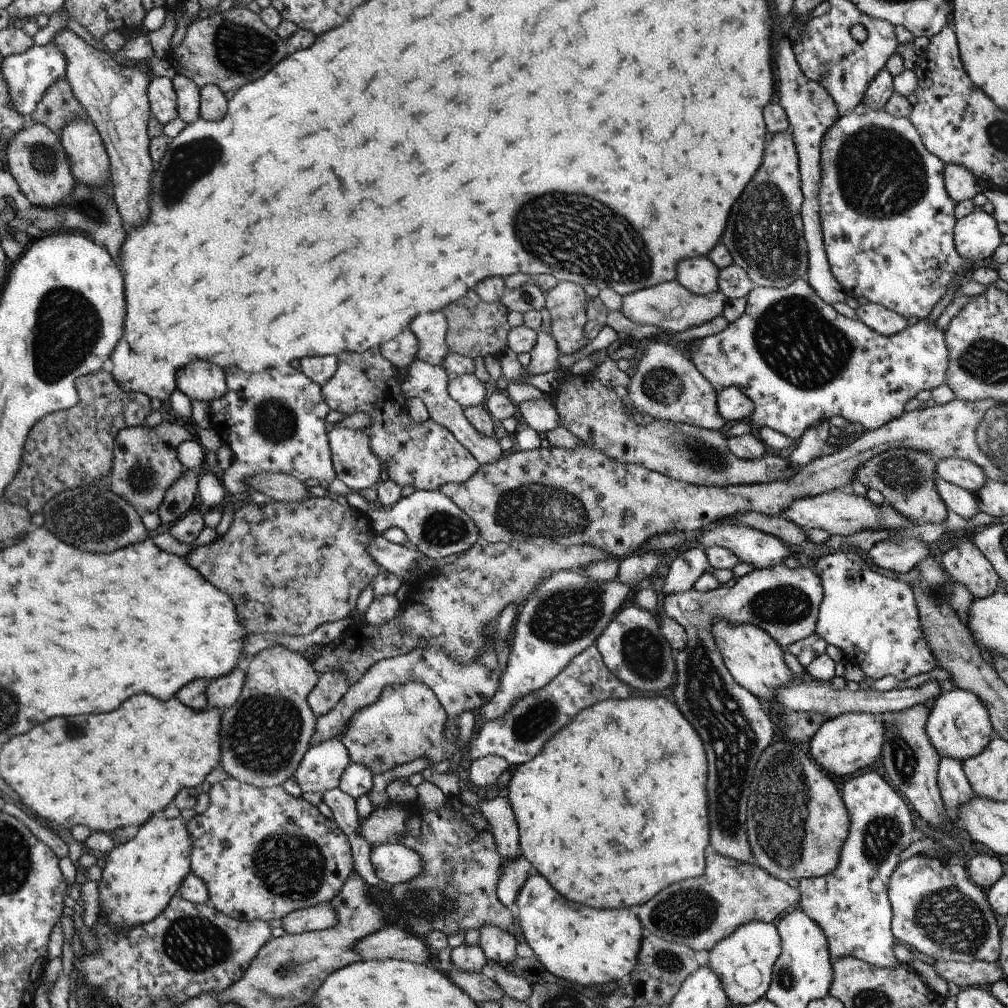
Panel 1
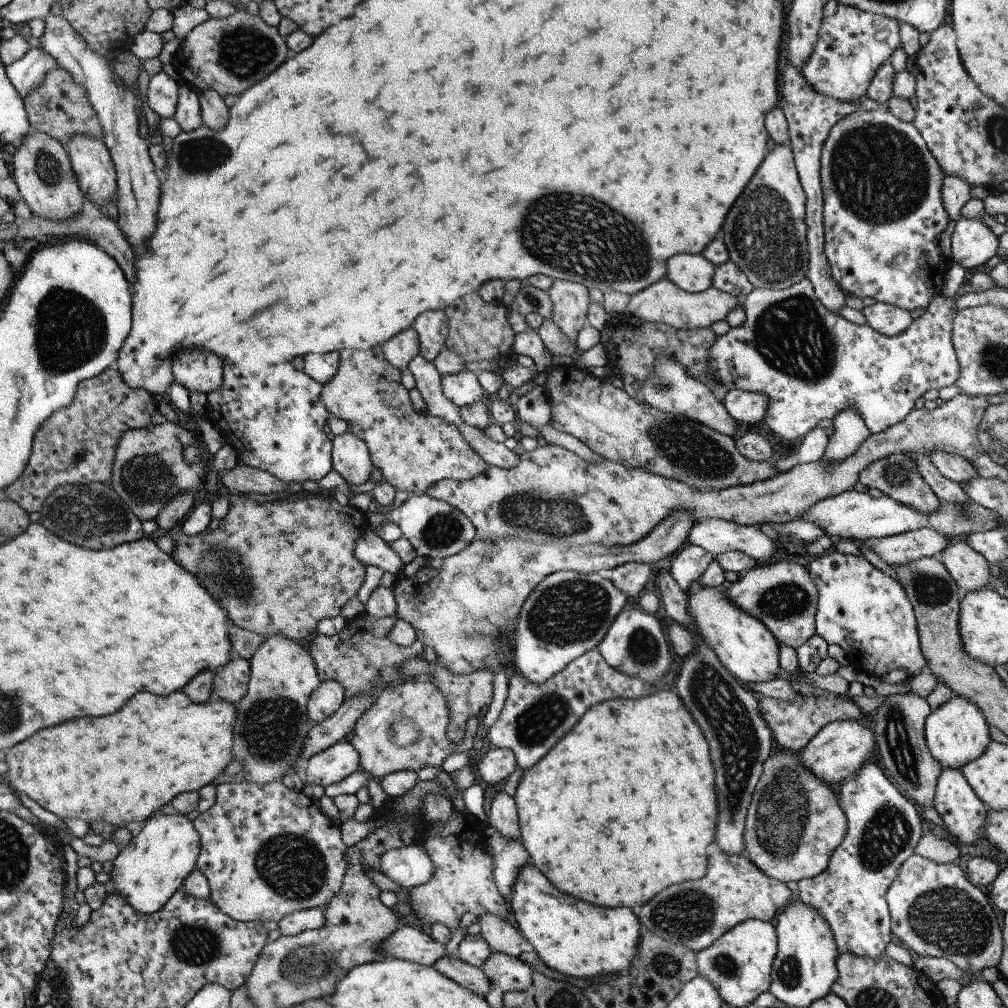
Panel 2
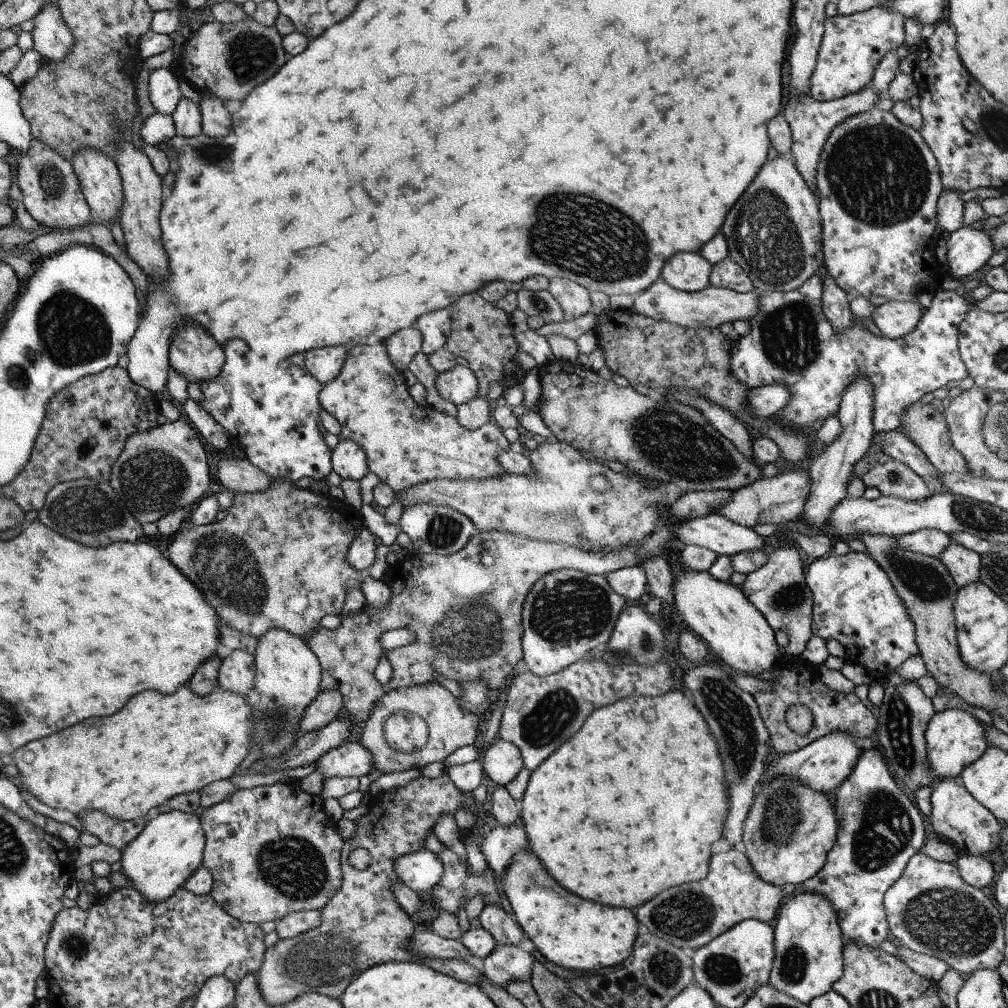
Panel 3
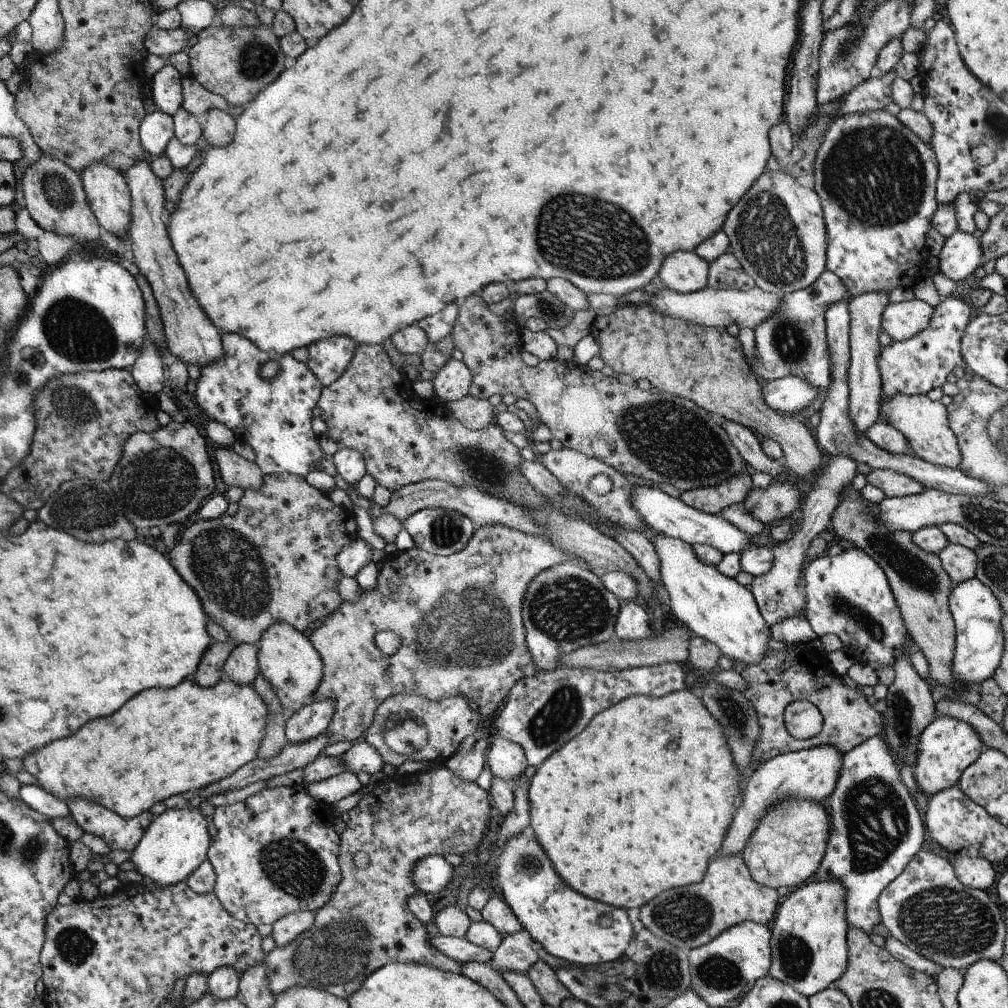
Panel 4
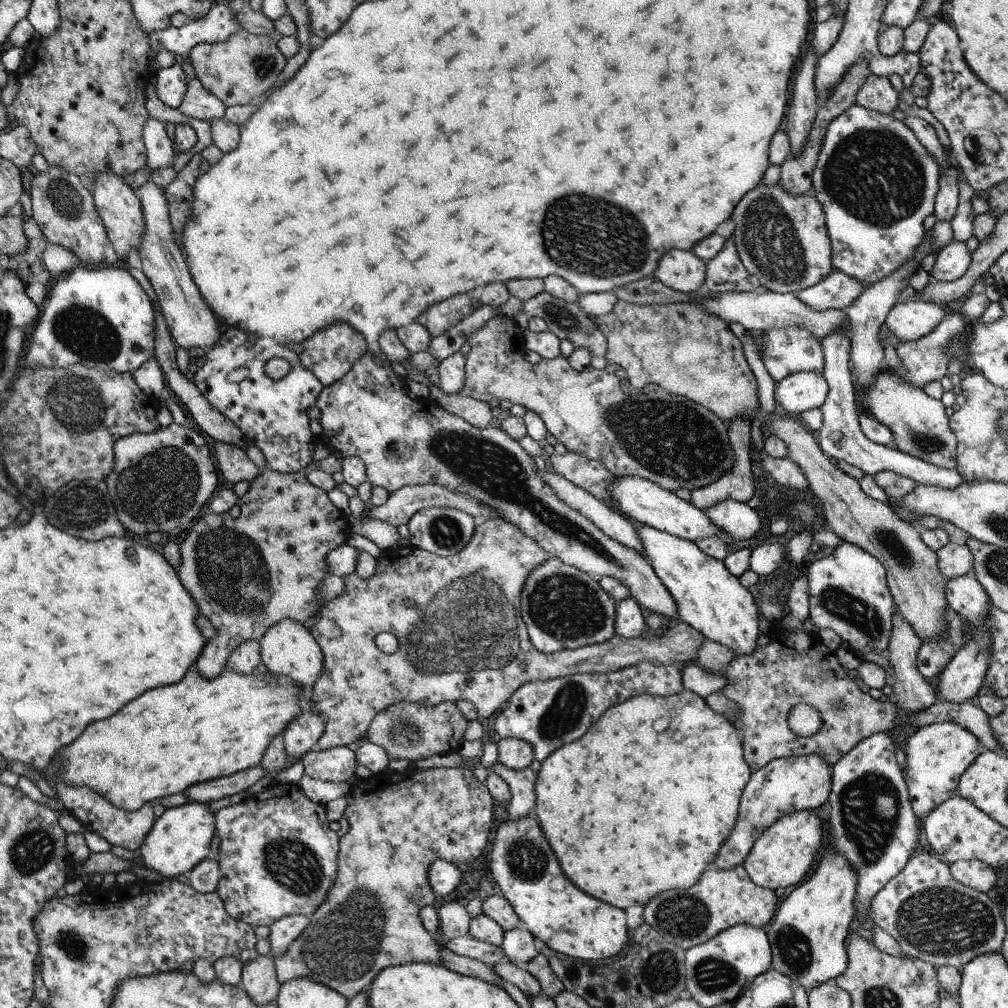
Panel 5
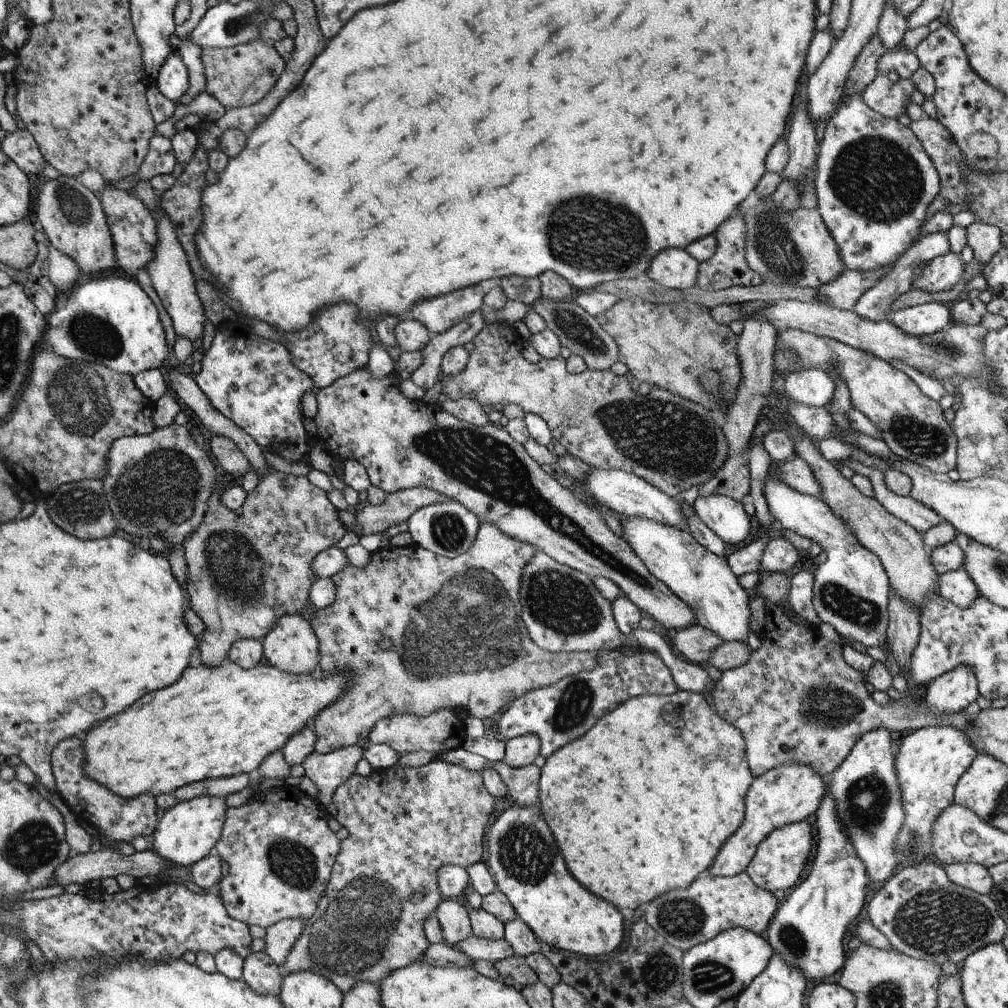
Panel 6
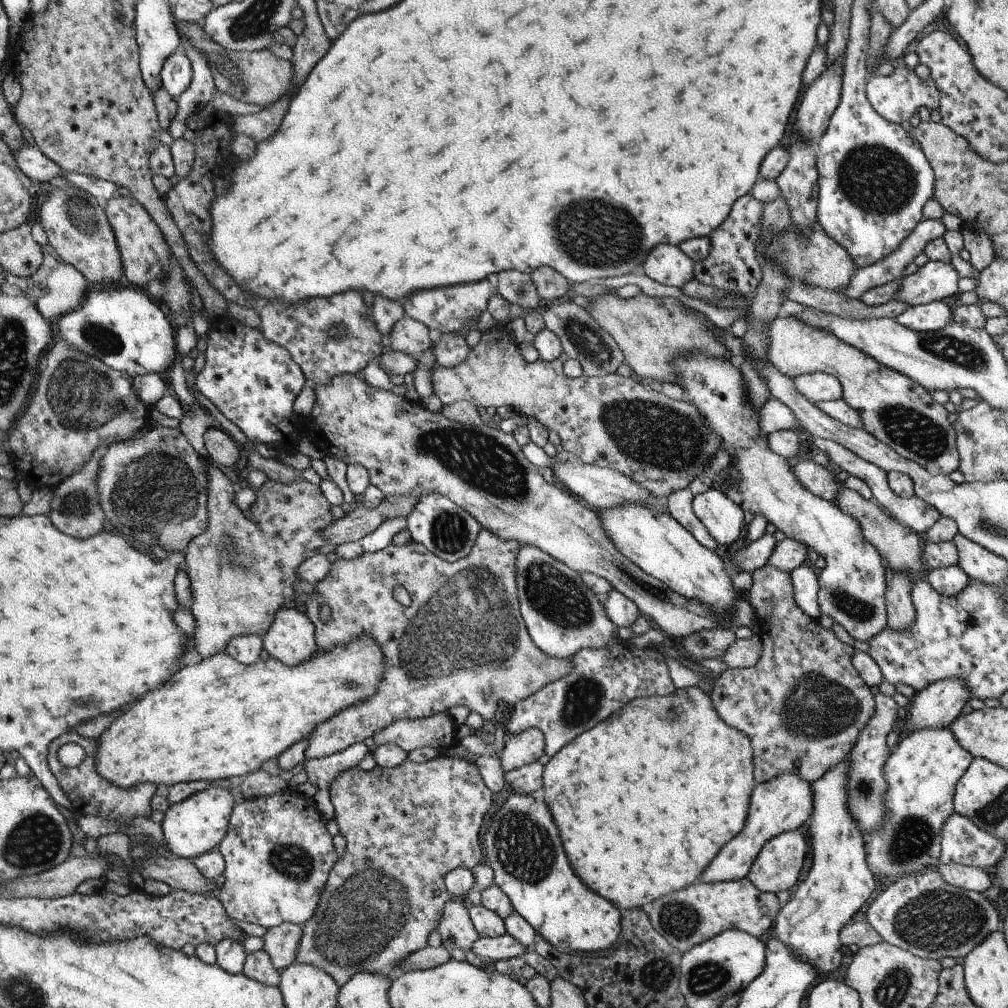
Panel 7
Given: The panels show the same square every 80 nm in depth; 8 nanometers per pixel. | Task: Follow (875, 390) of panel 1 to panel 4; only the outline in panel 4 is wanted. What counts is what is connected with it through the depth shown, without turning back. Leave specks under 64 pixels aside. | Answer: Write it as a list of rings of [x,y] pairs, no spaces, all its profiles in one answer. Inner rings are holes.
[[[828,270],[809,287],[784,296],[779,309],[754,329],[757,360],[747,360],[747,363],[758,381],[768,382],[788,375],[810,381],[819,390],[819,395],[798,415],[805,421],[812,413],[819,413],[830,384],[831,362],[825,333],[825,312],[835,303],[850,302],[852,298],[841,277]],[[955,292],[941,299],[934,309],[930,324],[922,332],[908,340],[895,341],[889,347],[881,346],[879,369],[882,395],[926,395],[933,388],[942,387],[948,373],[956,366],[966,369],[961,355],[961,338],[973,315],[974,310],[965,293]]]

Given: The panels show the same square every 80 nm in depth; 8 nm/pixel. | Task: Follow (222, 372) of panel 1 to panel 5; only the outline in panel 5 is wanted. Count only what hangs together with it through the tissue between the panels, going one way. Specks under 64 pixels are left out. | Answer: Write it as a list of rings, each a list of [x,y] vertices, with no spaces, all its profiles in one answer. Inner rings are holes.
[[[138,173],[138,182],[134,185],[135,192],[141,199],[141,205],[145,213],[145,239],[139,244],[138,256],[142,263],[142,270],[153,286],[162,314],[171,337],[176,340],[179,347],[203,348],[208,351],[214,343],[220,339],[220,332],[210,308],[204,304],[204,298],[200,296],[188,266],[184,262],[184,251],[176,240],[176,230],[169,216],[169,204],[167,203],[164,189],[150,180],[146,173]]]

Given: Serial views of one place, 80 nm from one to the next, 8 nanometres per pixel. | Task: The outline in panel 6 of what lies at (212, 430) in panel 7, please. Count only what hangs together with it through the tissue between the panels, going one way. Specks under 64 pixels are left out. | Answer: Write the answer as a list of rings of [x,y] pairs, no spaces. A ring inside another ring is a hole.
[[[212,436],[211,452],[224,469],[226,476],[232,478],[245,476],[252,468],[252,464],[248,462],[248,458],[242,454],[238,446],[224,436]]]

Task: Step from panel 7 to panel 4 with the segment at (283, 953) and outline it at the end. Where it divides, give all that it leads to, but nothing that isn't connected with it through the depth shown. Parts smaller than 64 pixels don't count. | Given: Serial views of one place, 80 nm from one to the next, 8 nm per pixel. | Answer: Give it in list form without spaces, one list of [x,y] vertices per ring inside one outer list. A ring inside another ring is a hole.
[[[298,911],[283,916],[273,924],[271,933],[277,947],[286,947],[293,942],[297,936],[306,932],[315,923],[315,914],[312,911]]]

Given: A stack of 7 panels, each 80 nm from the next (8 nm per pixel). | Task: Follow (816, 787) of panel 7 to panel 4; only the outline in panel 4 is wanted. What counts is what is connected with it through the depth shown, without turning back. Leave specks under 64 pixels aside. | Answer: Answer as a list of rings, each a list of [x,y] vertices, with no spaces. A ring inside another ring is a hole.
[[[840,879],[811,881],[790,893],[779,905],[770,928],[770,975],[809,997],[832,986],[846,972],[849,929],[846,895]]]

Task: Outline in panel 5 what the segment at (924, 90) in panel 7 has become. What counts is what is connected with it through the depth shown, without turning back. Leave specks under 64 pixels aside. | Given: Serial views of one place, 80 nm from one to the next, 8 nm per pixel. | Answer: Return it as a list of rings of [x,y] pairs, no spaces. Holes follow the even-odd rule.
[[[871,74],[856,94],[856,105],[871,111],[892,115],[898,108],[898,95],[888,77]]]

